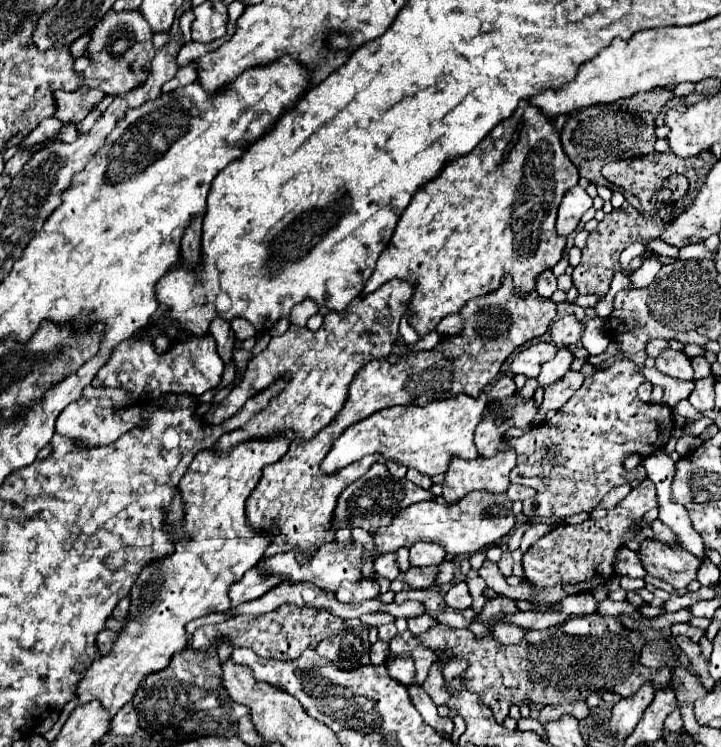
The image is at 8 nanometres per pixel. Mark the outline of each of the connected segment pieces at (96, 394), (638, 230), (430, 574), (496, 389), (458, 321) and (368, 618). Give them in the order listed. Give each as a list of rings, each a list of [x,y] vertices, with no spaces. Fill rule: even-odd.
[[[85,387],[85,391],[81,393],[79,401],[71,403],[69,407],[65,407],[65,411],[59,415],[57,419],[57,427],[55,431],[59,435],[83,441],[85,447],[99,447],[99,445],[109,445],[113,441],[117,441],[123,433],[127,433],[131,427],[137,427],[141,423],[141,415],[139,409],[135,405],[129,405],[131,399],[129,395],[125,395],[119,389],[105,389],[105,387]]]
[[[627,203],[621,205],[619,209],[613,209],[609,215],[605,215],[603,221],[599,221],[597,229],[589,235],[587,247],[583,249],[581,265],[577,265],[575,271],[573,271],[573,283],[575,283],[577,291],[579,291],[579,295],[589,295],[589,293],[605,295],[605,291],[611,285],[613,275],[621,269],[621,263],[619,263],[621,251],[629,243],[633,243],[633,241],[637,241],[637,243],[649,243],[653,239],[659,239],[661,227],[665,227],[665,223],[671,223],[673,217],[675,215],[669,217],[667,213],[653,215],[653,217],[643,217],[639,211],[631,209]]]
[[[409,567],[391,582],[390,590],[399,593],[405,589],[427,589],[433,585],[437,575],[435,567]]]
[[[509,375],[499,377],[499,379],[489,387],[489,395],[491,395],[493,399],[505,399],[505,397],[509,397],[509,395],[513,395],[513,393],[515,393],[515,381],[513,381],[513,377],[509,377]]]
[[[459,313],[448,315],[438,324],[436,331],[439,335],[456,335],[463,329],[464,320]]]
[[[376,612],[376,613],[364,614],[360,617],[360,620],[365,625],[371,627],[379,627],[379,625],[383,625],[389,622],[394,622],[395,618],[389,613]]]

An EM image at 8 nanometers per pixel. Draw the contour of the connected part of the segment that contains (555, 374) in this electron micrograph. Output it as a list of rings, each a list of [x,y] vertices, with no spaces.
[[[561,347],[557,351],[557,355],[543,365],[543,369],[541,369],[539,377],[537,377],[539,379],[539,385],[545,387],[545,385],[553,383],[555,379],[563,377],[571,369],[571,363],[573,363],[573,353],[567,347]]]

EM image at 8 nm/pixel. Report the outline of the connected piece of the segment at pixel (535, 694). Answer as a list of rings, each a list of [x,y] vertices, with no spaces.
[[[497,595],[487,599],[483,611],[479,613],[479,621],[489,627],[489,635],[475,637],[469,629],[451,629],[445,625],[433,625],[421,635],[413,635],[409,629],[399,633],[389,649],[393,653],[411,653],[415,647],[431,649],[437,655],[437,663],[441,657],[449,655],[451,659],[461,657],[469,663],[463,673],[465,689],[477,693],[481,701],[493,711],[497,723],[503,723],[511,705],[521,705],[523,701],[535,705],[557,705],[585,701],[589,695],[601,695],[605,691],[619,693],[623,697],[635,695],[641,683],[655,683],[655,691],[665,691],[669,685],[669,669],[647,669],[639,663],[639,651],[645,645],[645,639],[637,631],[625,629],[615,617],[601,617],[597,613],[579,617],[571,615],[563,625],[555,625],[543,631],[527,631],[525,639],[517,645],[505,647],[493,639],[493,627],[499,623],[497,615],[517,613],[517,601]]]

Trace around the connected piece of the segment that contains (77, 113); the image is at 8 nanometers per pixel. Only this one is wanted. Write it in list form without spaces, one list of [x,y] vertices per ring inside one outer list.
[[[79,89],[73,93],[65,93],[65,91],[55,91],[55,99],[57,99],[57,113],[55,117],[61,119],[63,123],[79,123],[83,121],[91,109],[105,97],[103,91],[97,89]]]

